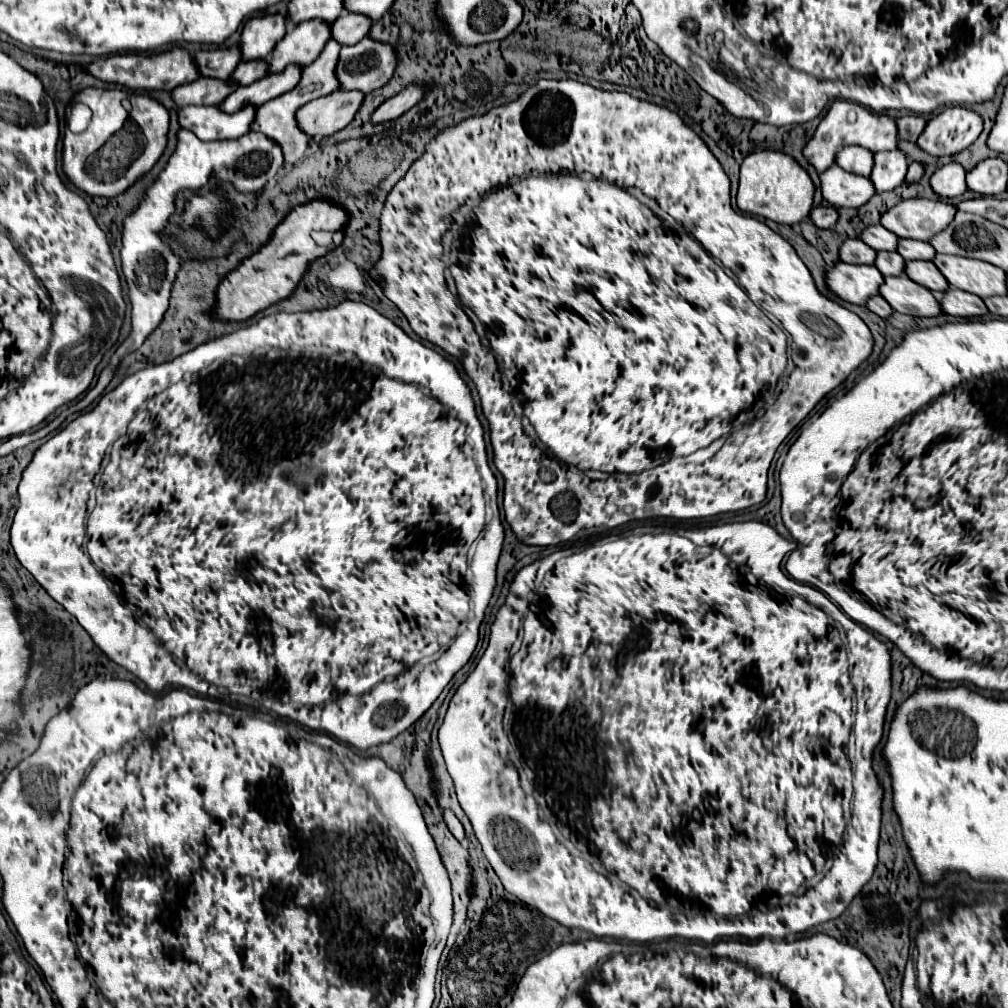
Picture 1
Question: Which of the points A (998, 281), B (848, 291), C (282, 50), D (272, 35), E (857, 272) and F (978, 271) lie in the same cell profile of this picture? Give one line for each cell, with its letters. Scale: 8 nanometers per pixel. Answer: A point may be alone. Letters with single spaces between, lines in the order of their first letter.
A F
B E
C
D

